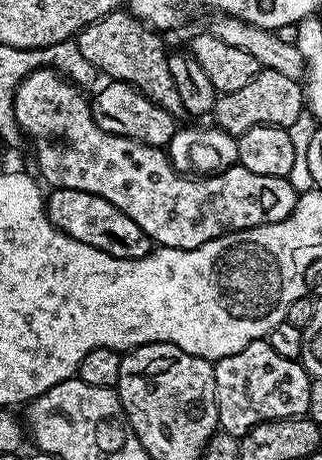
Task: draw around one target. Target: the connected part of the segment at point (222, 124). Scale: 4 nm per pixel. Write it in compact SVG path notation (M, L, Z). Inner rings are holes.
M262 69L255 75L255 79L251 79L251 83L239 87L239 91L220 94L213 108L211 120L216 128L238 138L251 131L251 127L260 125L274 125L288 130L306 109L306 93L301 81L287 79L287 75L279 75L279 71Z

